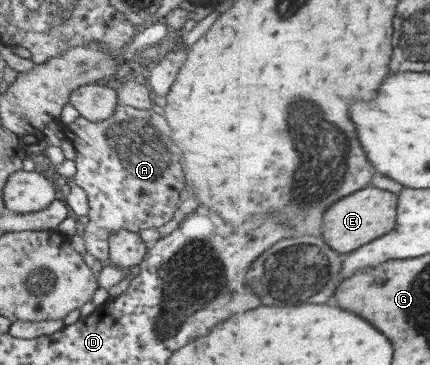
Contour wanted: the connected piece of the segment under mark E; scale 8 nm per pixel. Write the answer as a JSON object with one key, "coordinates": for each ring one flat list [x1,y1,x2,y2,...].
{"coordinates":[[377,184,365,187,345,199,339,199,337,205,325,209,322,237,340,254,351,254,359,247,394,231,397,227,398,207,399,193,380,189]]}

